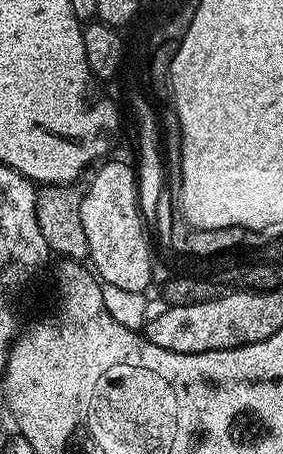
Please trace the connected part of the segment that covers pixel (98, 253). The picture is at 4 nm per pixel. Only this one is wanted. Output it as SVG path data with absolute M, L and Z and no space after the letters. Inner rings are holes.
M122 159L111 160L101 163L91 173L92 181L89 182L88 189L83 189L80 197L82 230L86 230L88 260L95 275L105 284L136 292L148 280L148 269L154 253L152 244L148 241L148 232L144 229L146 221L140 209L139 186L133 177L135 168L127 172L128 167L122 164ZM116 236L128 236L128 240L132 240L132 244L128 244L128 252L112 252L112 248L116 248L116 244L112 244ZM128 260L132 260L132 264L128 264Z

